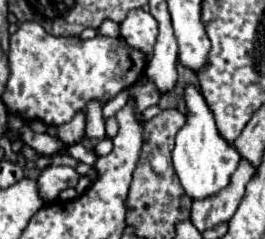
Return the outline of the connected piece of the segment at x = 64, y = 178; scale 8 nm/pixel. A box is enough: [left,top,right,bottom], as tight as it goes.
[37,167,77,201]

